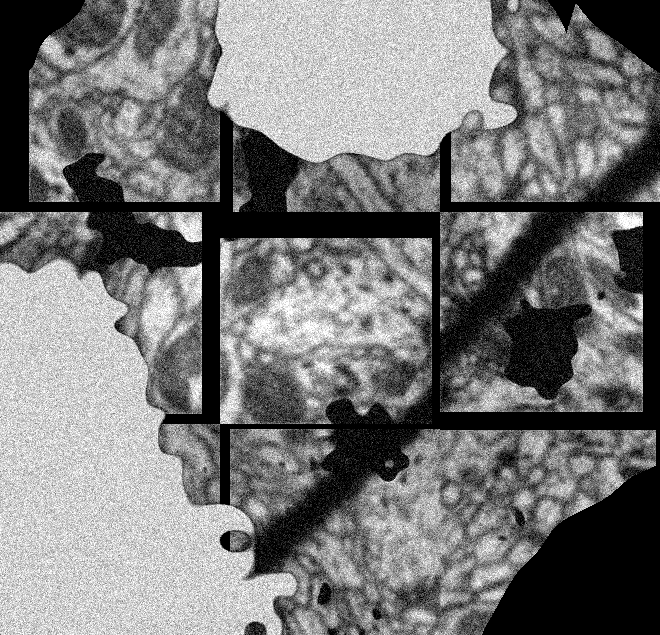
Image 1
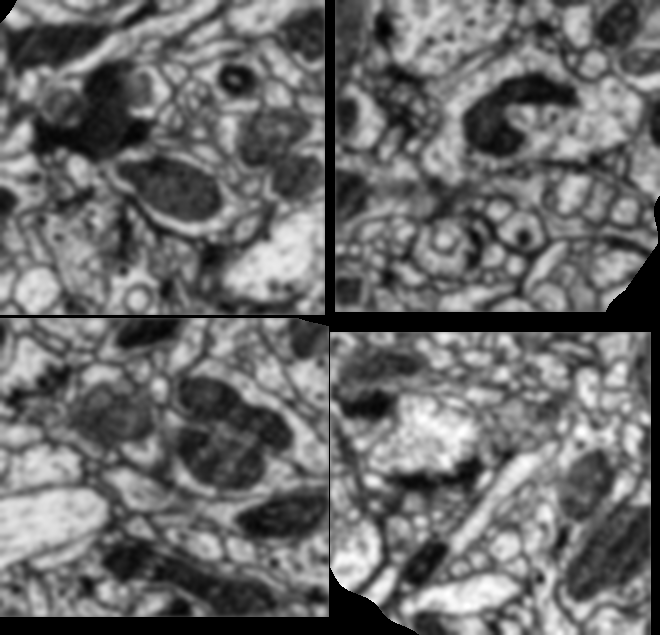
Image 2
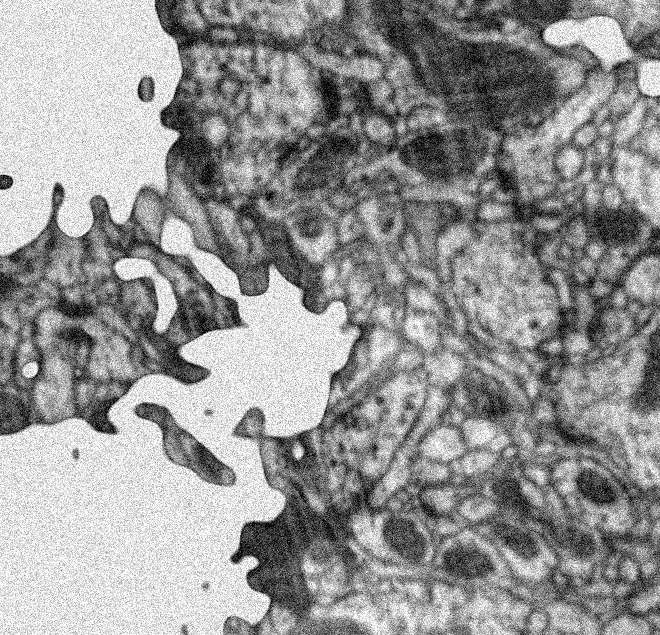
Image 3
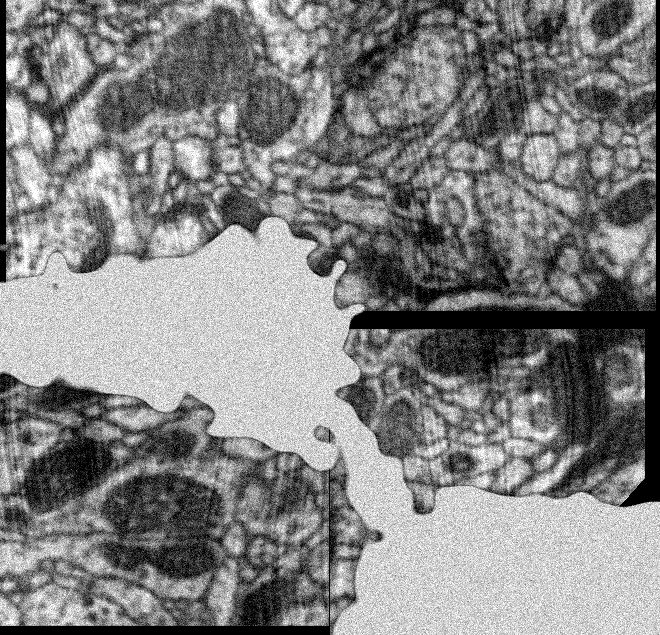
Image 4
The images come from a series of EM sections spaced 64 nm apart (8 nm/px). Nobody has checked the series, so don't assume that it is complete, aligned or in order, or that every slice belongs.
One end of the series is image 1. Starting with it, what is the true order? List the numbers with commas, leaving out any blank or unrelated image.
1, 3, 4, 2

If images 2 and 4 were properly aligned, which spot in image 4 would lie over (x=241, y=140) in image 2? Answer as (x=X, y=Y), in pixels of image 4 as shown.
(x=417, y=419)

